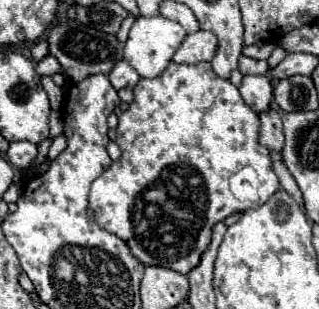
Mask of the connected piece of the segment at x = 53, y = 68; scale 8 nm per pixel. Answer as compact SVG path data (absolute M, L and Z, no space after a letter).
M47 55L45 59L41 59L39 63L37 63L37 67L35 67L35 71L39 73L39 75L49 75L49 77L53 77L53 75L63 75L65 77L65 87L69 87L69 79L67 79L67 75L63 73L63 67L59 65L59 61L55 61L55 57L51 57L51 55Z

